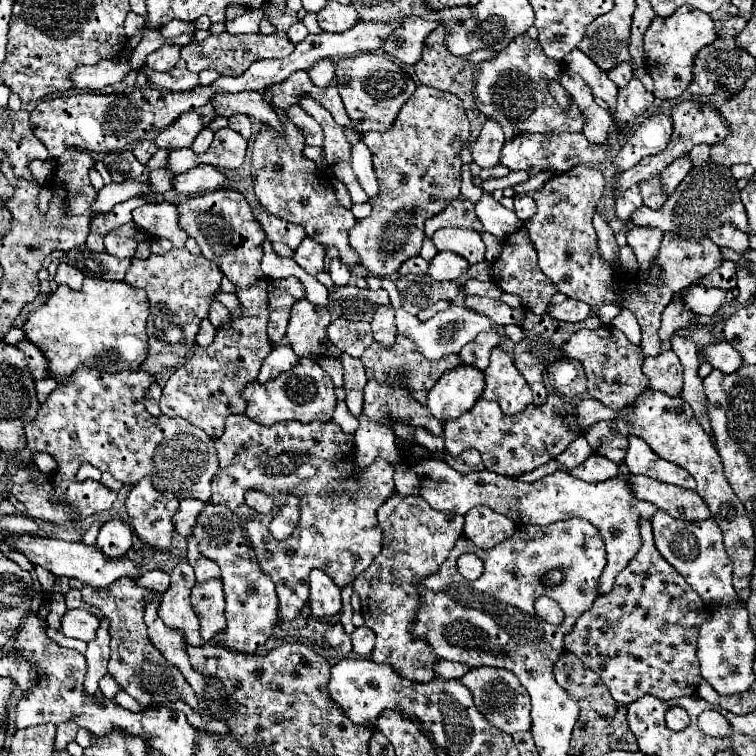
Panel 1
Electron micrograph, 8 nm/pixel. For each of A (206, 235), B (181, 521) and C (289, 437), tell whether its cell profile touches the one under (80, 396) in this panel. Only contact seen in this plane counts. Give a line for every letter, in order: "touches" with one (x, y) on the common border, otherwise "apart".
A: touches (189, 423)
B: touches (193, 498)
C: touches (217, 468)

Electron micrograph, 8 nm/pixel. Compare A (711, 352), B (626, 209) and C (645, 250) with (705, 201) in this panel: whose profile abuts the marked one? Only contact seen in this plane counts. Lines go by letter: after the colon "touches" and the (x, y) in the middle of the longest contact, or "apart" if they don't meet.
A: apart
B: touches (633, 212)
C: touches (647, 225)

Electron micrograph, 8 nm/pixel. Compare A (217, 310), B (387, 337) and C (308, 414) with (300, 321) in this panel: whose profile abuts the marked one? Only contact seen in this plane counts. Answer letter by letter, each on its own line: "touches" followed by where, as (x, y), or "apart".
A: apart
B: apart
C: touches (308, 357)

